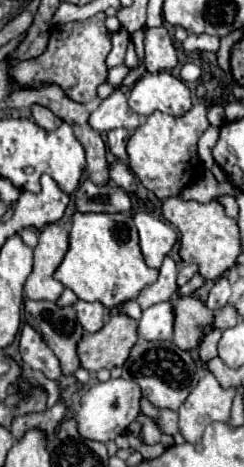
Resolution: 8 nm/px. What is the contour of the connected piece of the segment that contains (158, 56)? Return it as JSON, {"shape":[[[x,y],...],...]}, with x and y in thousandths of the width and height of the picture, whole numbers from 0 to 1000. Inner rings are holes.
{"shape":[[[680,58],[648,62],[598,62],[598,152],[648,156],[648,152],[697,152],[721,143],[721,105],[705,92],[705,79],[689,75]]]}

